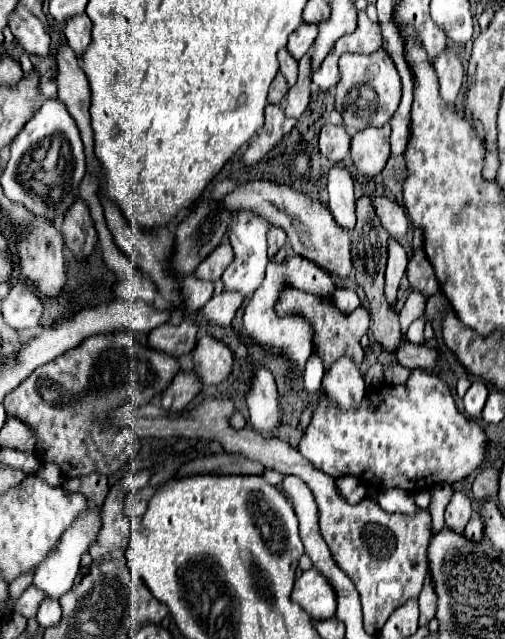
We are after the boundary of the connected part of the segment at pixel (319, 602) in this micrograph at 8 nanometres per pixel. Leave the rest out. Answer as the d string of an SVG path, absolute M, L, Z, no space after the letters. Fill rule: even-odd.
M314 568L302 572L292 590L294 604L302 606L302 610L312 620L332 618L336 614L336 594L330 586L330 582Z

